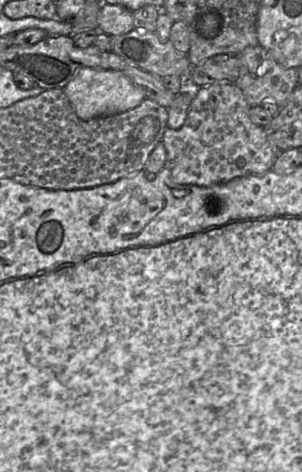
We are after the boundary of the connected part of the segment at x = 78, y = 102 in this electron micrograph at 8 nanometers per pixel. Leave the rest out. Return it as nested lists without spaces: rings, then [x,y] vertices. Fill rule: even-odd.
[[[83,68],[63,88],[75,113],[82,120],[116,115],[131,110],[142,103],[146,92],[119,71]]]

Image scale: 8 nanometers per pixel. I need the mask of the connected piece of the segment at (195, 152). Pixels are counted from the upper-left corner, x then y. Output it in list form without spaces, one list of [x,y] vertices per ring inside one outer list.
[[[216,82],[194,88],[194,97],[184,124],[179,129],[166,127],[162,138],[166,150],[164,167],[169,169],[172,180],[178,184],[209,186],[272,170],[279,152],[269,142],[265,129],[251,121],[249,110],[250,106],[235,83]]]

